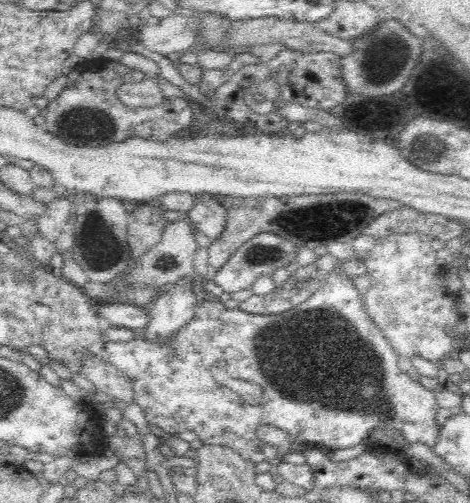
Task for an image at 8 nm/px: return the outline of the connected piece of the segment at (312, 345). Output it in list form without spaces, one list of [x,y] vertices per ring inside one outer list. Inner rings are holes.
[[[337,261],[334,264],[334,268],[320,280],[316,285],[317,291],[310,297],[308,302],[298,306],[290,312],[280,314],[280,316],[267,316],[247,314],[239,309],[228,309],[224,306],[224,303],[219,298],[210,297],[207,300],[201,300],[200,304],[195,310],[195,316],[188,322],[183,328],[180,328],[172,338],[168,338],[168,342],[150,342],[144,339],[132,339],[130,342],[112,342],[111,340],[105,340],[104,338],[104,351],[103,354],[106,359],[116,365],[126,376],[131,380],[133,390],[133,400],[141,406],[145,412],[145,418],[150,427],[156,430],[159,434],[168,435],[181,433],[188,428],[196,430],[198,438],[203,444],[228,446],[232,447],[242,458],[251,461],[254,464],[268,461],[273,466],[277,466],[283,462],[283,455],[276,449],[276,447],[270,444],[263,443],[256,436],[256,430],[262,424],[274,424],[278,428],[282,428],[286,432],[290,433],[293,440],[299,440],[299,442],[309,442],[313,444],[314,448],[321,446],[327,446],[331,449],[343,449],[350,446],[356,446],[360,444],[364,438],[367,438],[367,431],[372,428],[382,428],[388,430],[390,428],[397,428],[405,436],[406,442],[423,442],[430,447],[433,447],[440,438],[442,425],[438,424],[436,420],[436,413],[439,410],[439,406],[436,400],[436,390],[432,387],[424,387],[418,381],[412,379],[412,374],[406,371],[403,366],[403,360],[395,351],[395,348],[390,341],[386,338],[383,332],[378,330],[378,326],[374,324],[374,320],[366,314],[366,308],[364,308],[363,294],[358,291],[353,283],[354,277],[348,275],[343,266],[344,261]],[[224,358],[227,362],[227,370],[232,378],[238,378],[240,380],[246,380],[250,383],[255,383],[264,391],[263,401],[256,406],[252,406],[246,397],[243,397],[240,393],[218,384],[214,380],[211,366],[218,359]]]

